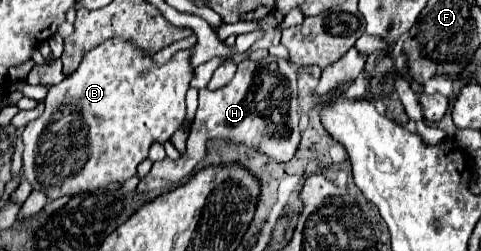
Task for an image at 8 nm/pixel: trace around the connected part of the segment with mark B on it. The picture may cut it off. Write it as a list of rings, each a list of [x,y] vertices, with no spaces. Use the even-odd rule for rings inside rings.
[[[109,38],[89,50],[71,76],[49,88],[45,112],[23,130],[23,176],[33,190],[45,192],[47,198],[55,200],[65,194],[95,190],[117,180],[125,182],[135,176],[139,162],[147,158],[149,146],[155,140],[169,140],[185,122],[185,92],[193,76],[191,56],[191,48],[179,50],[167,64],[159,66],[153,62],[151,54],[145,54],[135,44],[121,38]],[[79,122],[83,122],[85,128],[79,128]]]

